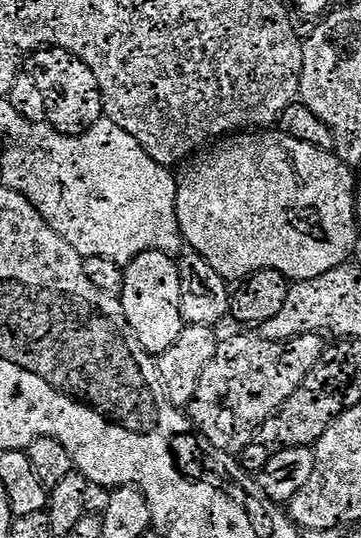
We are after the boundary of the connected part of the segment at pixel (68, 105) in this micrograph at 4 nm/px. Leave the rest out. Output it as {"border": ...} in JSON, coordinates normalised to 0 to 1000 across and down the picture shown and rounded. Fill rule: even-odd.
{"border":[[[136,86],[80,97],[69,110],[69,138],[100,151],[100,160],[122,180],[136,234],[152,243],[169,243],[175,251],[224,251],[241,236],[285,219],[283,175],[255,128],[244,128],[235,113],[213,110],[194,95]]]}

